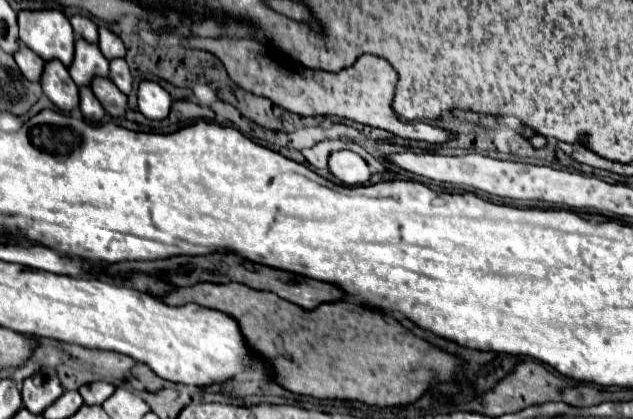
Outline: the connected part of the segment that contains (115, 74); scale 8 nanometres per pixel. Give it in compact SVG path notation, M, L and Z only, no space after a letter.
M122 58L110 60L110 74L108 74L108 78L110 78L124 94L130 94L130 90L132 90L132 74L130 74L130 68L128 68L126 60L122 60Z

